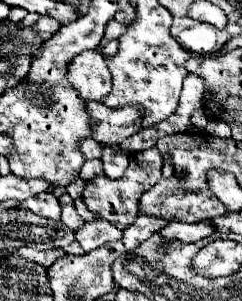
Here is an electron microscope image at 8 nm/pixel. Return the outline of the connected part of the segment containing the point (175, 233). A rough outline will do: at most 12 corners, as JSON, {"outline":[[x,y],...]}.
{"outline":[[211,220],[169,222],[161,234],[181,242],[197,242],[217,232]]}

